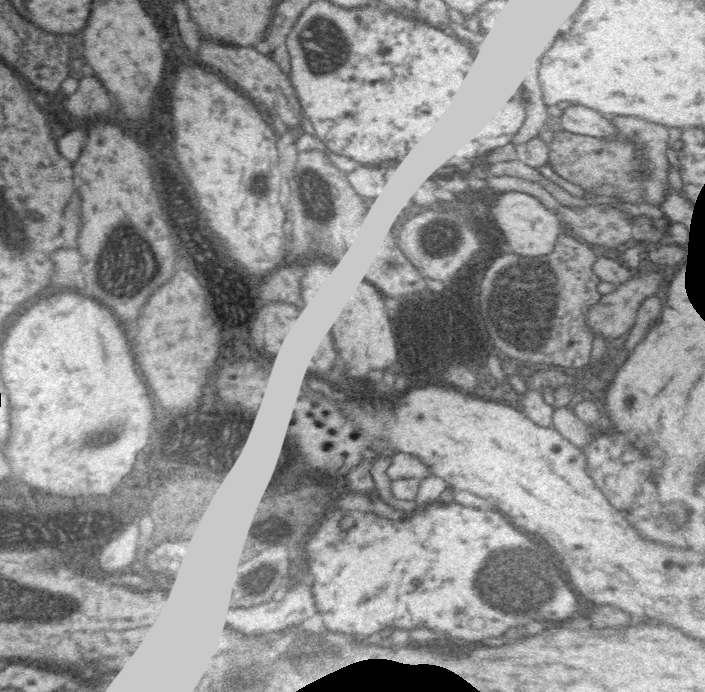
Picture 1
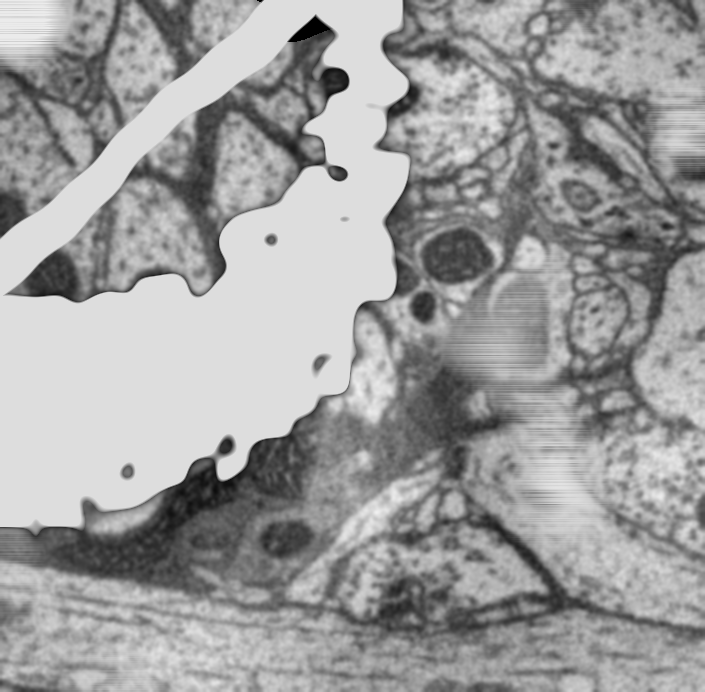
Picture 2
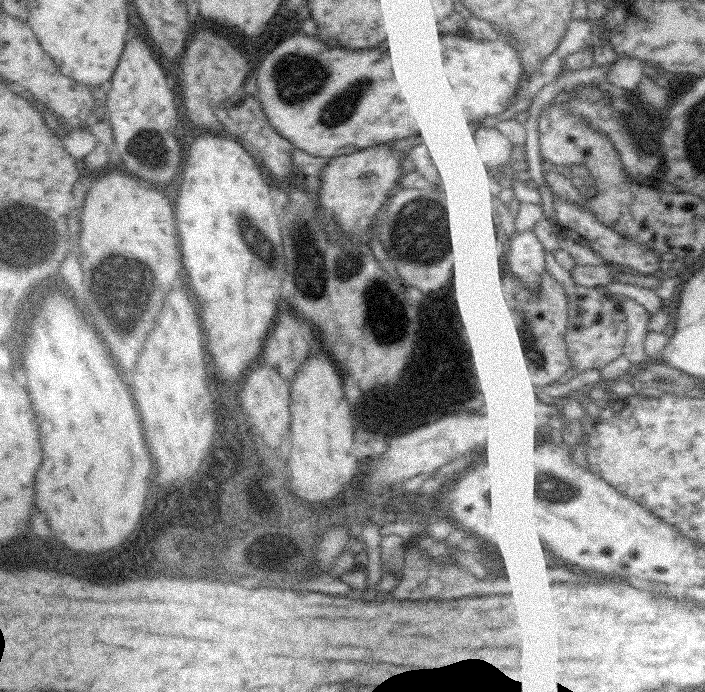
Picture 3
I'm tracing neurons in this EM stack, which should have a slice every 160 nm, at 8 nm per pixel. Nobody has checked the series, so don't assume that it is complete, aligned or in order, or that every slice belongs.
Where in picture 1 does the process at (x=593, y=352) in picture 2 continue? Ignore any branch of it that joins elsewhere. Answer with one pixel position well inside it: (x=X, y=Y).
(x=615, y=315)

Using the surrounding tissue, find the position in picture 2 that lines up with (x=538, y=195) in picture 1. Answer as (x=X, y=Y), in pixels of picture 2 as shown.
(x=531, y=196)

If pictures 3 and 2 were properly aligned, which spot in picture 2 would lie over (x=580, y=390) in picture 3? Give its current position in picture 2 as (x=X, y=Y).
(x=571, y=399)

